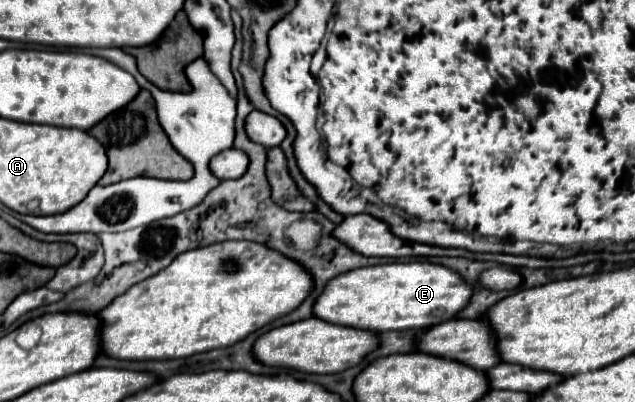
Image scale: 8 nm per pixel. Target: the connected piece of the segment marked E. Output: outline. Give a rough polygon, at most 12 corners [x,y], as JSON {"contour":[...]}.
{"contour":[[432,263],[330,279],[316,319],[374,333],[452,319],[472,287]]}

